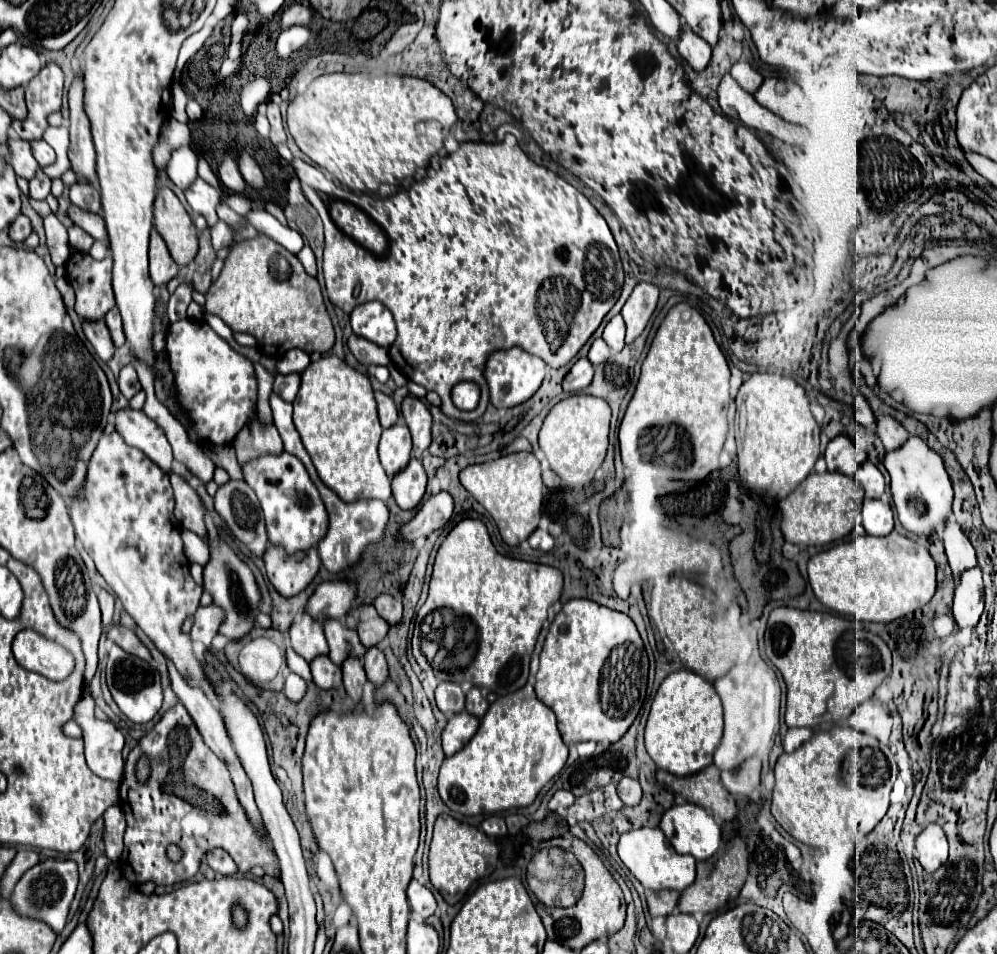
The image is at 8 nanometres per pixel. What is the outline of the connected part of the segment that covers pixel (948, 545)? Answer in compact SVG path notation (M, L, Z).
M955 521L945 523L943 543L945 543L945 553L949 559L949 565L955 575L961 573L961 569L969 569L969 565L977 565L975 549Z

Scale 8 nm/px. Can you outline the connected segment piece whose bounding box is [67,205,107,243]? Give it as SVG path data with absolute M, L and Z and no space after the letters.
M71 205L71 207L67 209L67 217L69 217L75 225L79 225L81 229L85 229L85 231L87 231L91 237L95 237L97 241L107 243L105 223L103 223L103 219L101 219L99 215L93 215L93 213L89 213L89 211L83 211L83 209L77 209L75 205Z

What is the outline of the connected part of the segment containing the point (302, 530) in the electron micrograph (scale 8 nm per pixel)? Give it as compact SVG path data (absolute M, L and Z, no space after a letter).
M281 453L281 457L261 457L261 461L251 461L245 465L243 475L261 501L269 545L283 547L287 555L317 547L327 533L329 517L315 483L297 457L289 453Z

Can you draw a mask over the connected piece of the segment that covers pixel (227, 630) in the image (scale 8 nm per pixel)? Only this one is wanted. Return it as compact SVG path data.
M209 541L211 545L211 561L205 567L205 583L203 589L209 591L213 595L213 603L225 609L225 621L219 629L219 633L227 635L229 639L241 639L243 635L247 635L247 631L253 629L253 621L255 621L255 611L257 605L261 601L261 593L257 589L255 577L251 573L251 569L231 551L229 545L225 545L223 541Z

